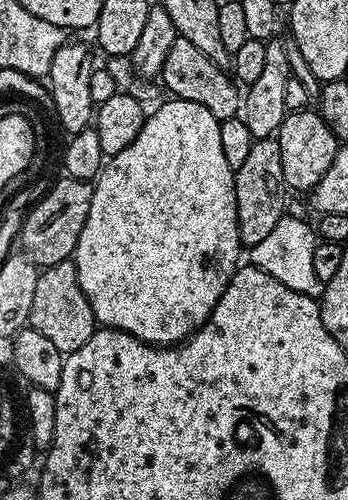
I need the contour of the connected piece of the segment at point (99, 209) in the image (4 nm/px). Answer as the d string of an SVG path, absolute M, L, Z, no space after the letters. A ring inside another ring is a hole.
M183 98L169 100L158 111L147 117L144 128L140 128L140 136L124 148L124 152L113 155L103 165L101 174L93 183L92 208L88 208L88 220L84 220L84 232L80 232L80 240L76 244L72 261L80 288L88 296L88 304L94 313L95 323L111 330L123 330L149 346L169 346L186 341L194 331L200 329L208 320L212 308L216 308L216 300L224 296L224 288L232 280L234 271L240 265L238 253L244 250L242 237L238 231L238 213L236 212L236 192L234 191L234 169L224 156L224 148L220 144L219 119L208 112L200 104L192 104Z

